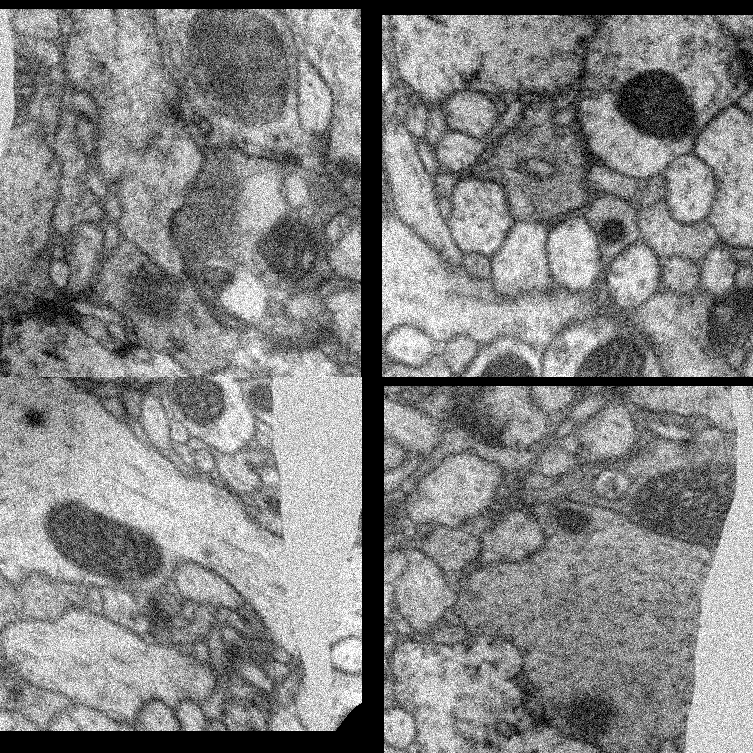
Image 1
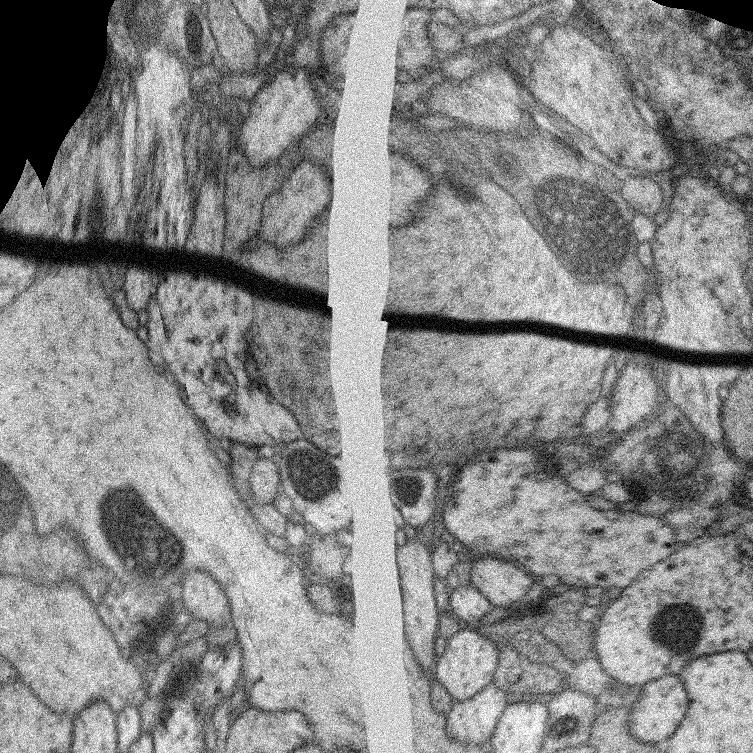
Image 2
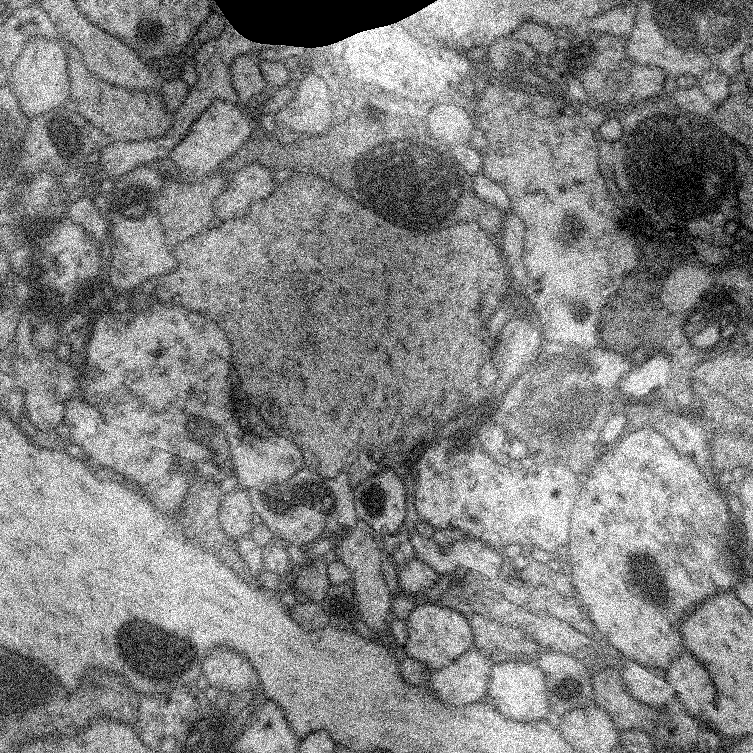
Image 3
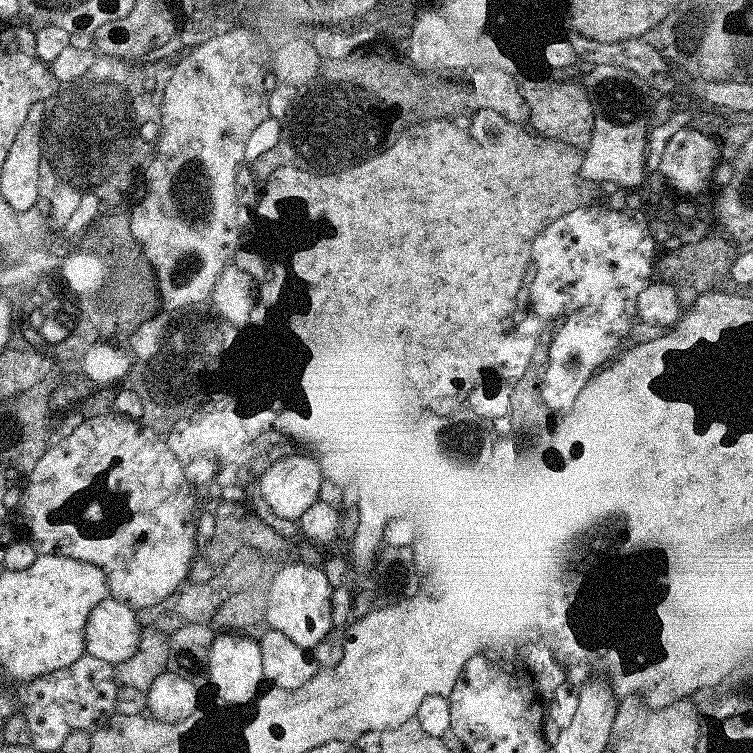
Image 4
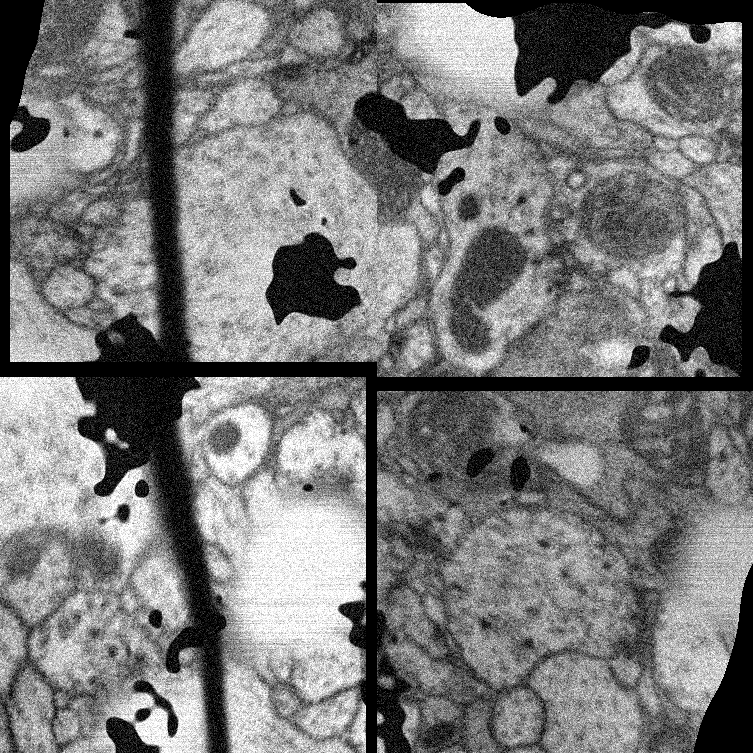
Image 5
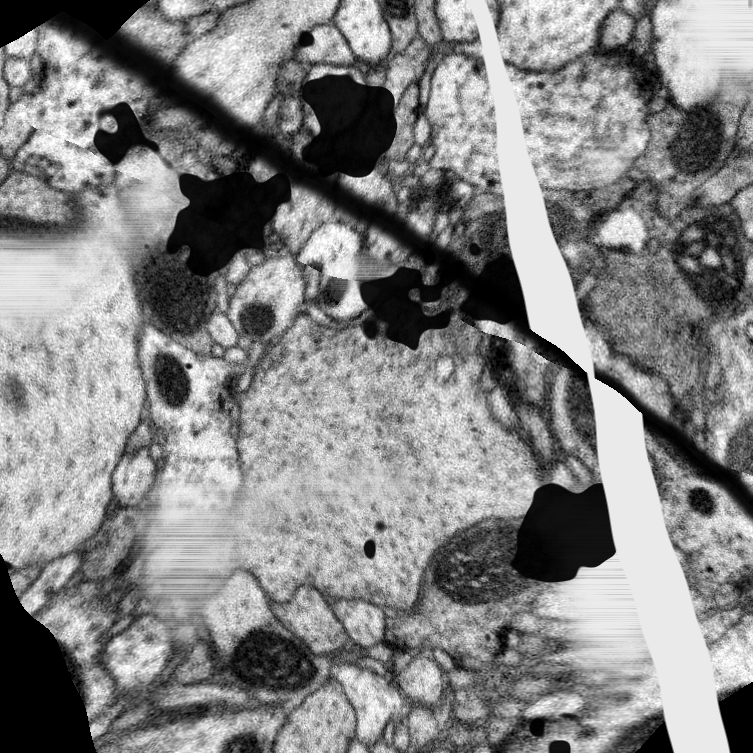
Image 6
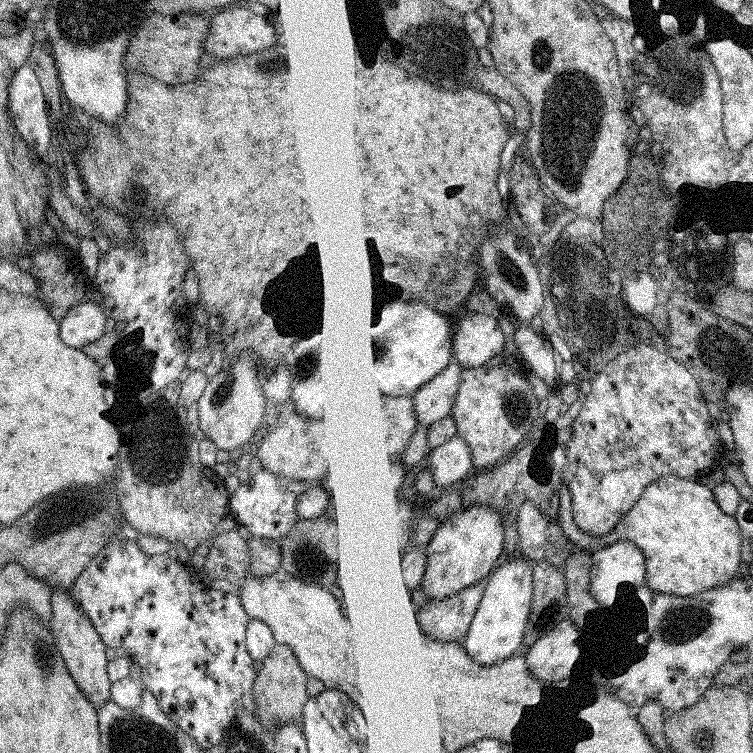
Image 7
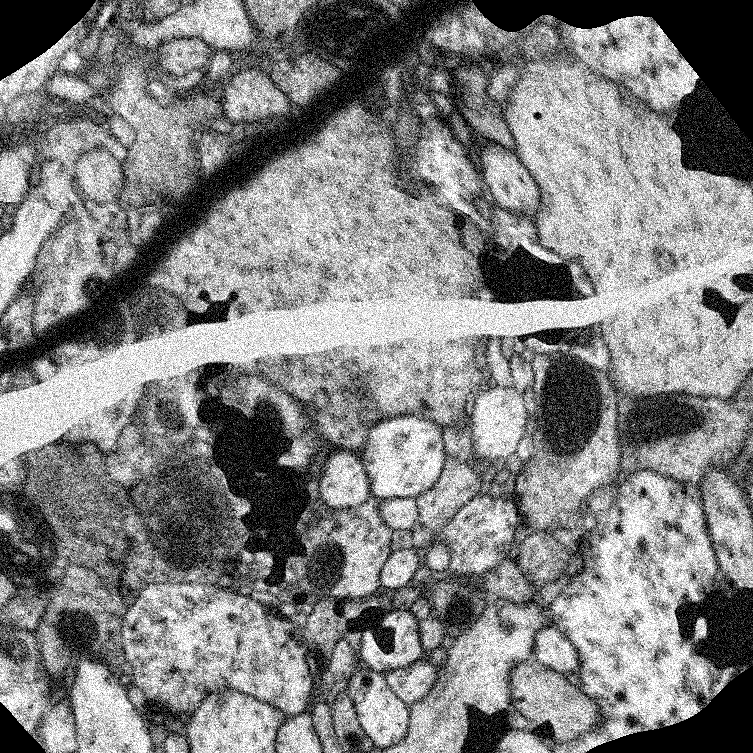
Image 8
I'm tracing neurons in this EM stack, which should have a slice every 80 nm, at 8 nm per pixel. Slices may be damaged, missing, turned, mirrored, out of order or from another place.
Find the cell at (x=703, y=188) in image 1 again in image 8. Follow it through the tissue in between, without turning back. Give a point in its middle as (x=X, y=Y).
(x=301, y=752)

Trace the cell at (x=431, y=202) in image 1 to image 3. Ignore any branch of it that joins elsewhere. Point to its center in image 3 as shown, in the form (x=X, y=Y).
(x=357, y=551)

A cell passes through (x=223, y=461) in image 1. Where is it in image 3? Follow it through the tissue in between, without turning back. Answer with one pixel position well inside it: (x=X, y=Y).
(x=312, y=581)

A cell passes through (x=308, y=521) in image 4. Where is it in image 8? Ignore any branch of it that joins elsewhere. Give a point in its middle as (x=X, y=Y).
(x=401, y=566)

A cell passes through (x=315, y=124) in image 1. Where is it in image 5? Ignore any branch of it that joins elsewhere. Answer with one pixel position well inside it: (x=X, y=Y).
(x=704, y=257)

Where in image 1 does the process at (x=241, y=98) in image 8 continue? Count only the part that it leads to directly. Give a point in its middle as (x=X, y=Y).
(x=514, y=537)

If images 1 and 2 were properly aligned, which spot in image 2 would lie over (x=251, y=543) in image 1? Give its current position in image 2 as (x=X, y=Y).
(x=296, y=614)

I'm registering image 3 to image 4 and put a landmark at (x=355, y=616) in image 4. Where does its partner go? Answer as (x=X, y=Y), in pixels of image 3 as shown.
(x=384, y=643)

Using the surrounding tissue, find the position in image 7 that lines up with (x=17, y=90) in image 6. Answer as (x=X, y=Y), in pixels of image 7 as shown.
(x=117, y=654)

